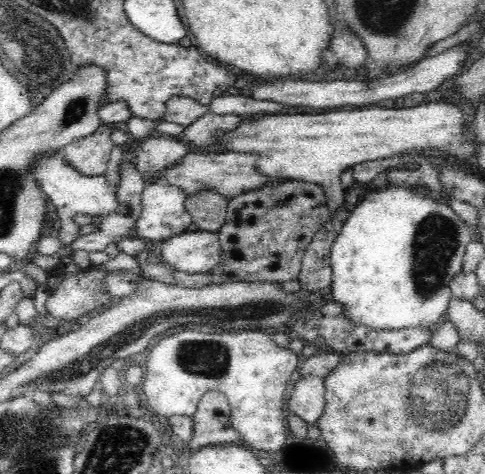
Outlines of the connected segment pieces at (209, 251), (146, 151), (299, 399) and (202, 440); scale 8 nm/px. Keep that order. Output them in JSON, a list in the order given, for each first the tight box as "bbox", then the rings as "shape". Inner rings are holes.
[{"bbox":[161,231,221,274],"shape":[[[187,231],[162,244],[161,257],[172,268],[185,274],[211,274],[221,260],[217,232]]]},{"bbox":[135,135,191,185],"shape":[[[165,135],[144,138],[138,144],[135,165],[147,185],[164,183],[156,174],[178,164],[190,151],[191,147],[180,138]]]},{"bbox":[286,376,325,425],"shape":[[[304,376],[296,381],[286,409],[309,425],[317,424],[325,409],[325,379]]]},{"bbox":[186,391,241,449],"shape":[[[220,391],[204,393],[192,416],[192,425],[192,438],[187,441],[186,446],[188,449],[241,442],[240,433],[231,423],[228,399]]]}]

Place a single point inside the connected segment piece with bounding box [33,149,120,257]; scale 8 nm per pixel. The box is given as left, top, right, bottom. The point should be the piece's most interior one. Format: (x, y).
(71, 193)

